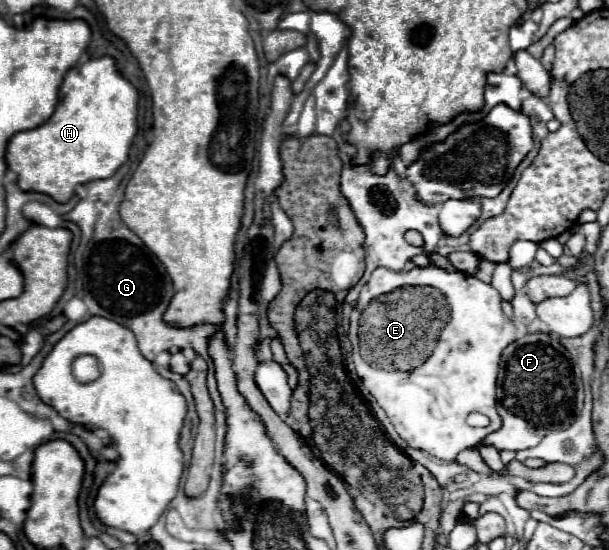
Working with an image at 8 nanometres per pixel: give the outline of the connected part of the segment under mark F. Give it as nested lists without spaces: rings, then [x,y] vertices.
[[[526,333],[504,349],[498,373],[498,413],[504,423],[500,431],[490,433],[482,441],[482,447],[478,447],[482,459],[492,471],[504,471],[498,451],[522,451],[534,447],[544,439],[544,435],[548,435],[548,431],[562,429],[570,423],[576,407],[572,365],[574,361],[560,339],[548,333]]]

